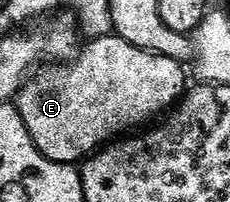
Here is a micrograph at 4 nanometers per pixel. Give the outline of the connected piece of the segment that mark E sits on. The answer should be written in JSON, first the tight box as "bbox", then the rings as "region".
{"bbox":[16,33,188,165],"region":[[[111,33],[103,39],[89,40],[73,59],[65,63],[35,70],[29,82],[18,91],[16,106],[36,149],[45,159],[78,165],[115,137],[149,124],[153,115],[169,112],[188,87],[186,71],[182,67],[185,66],[177,59],[145,51]]]}

